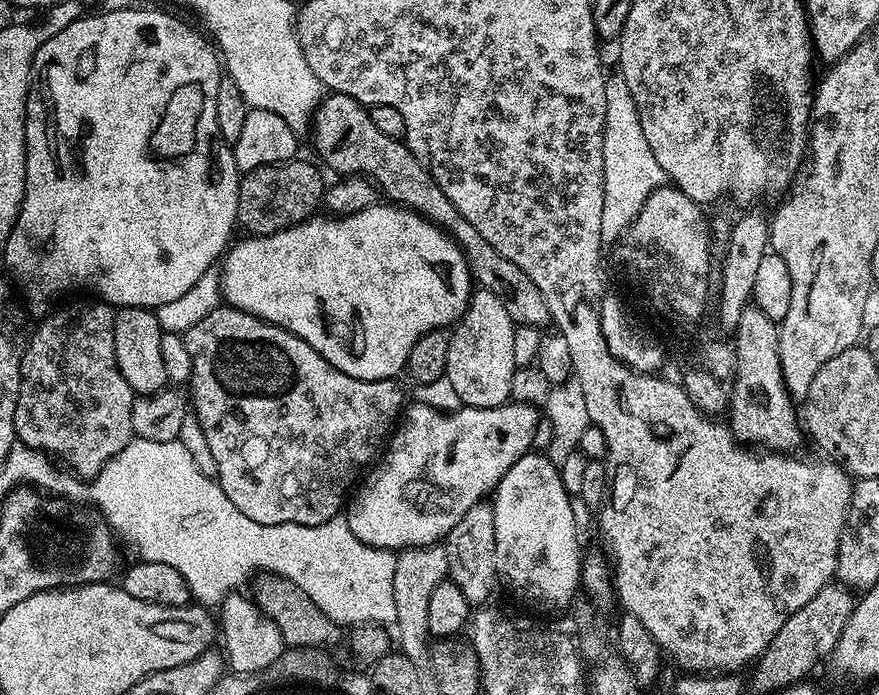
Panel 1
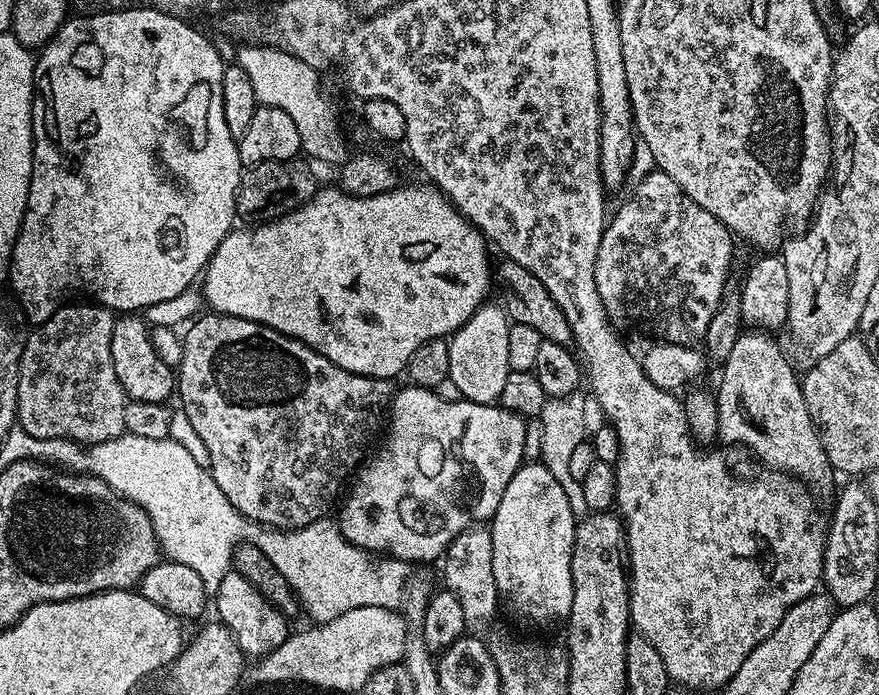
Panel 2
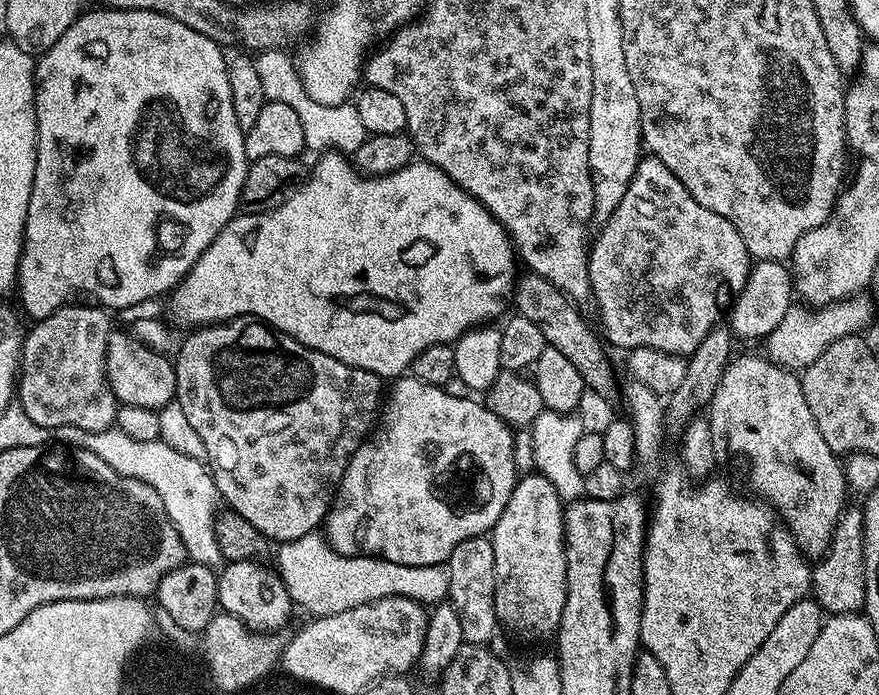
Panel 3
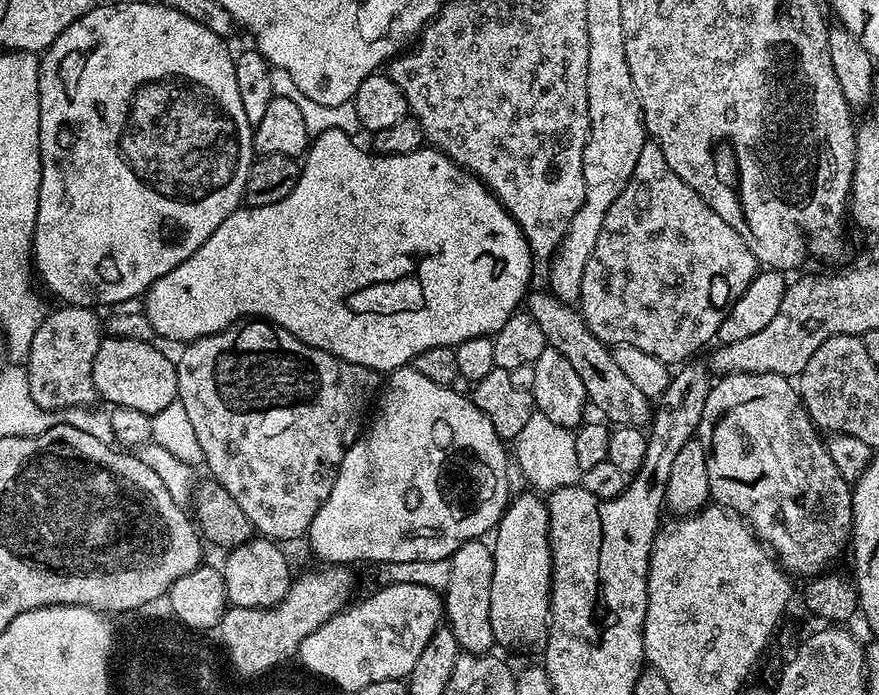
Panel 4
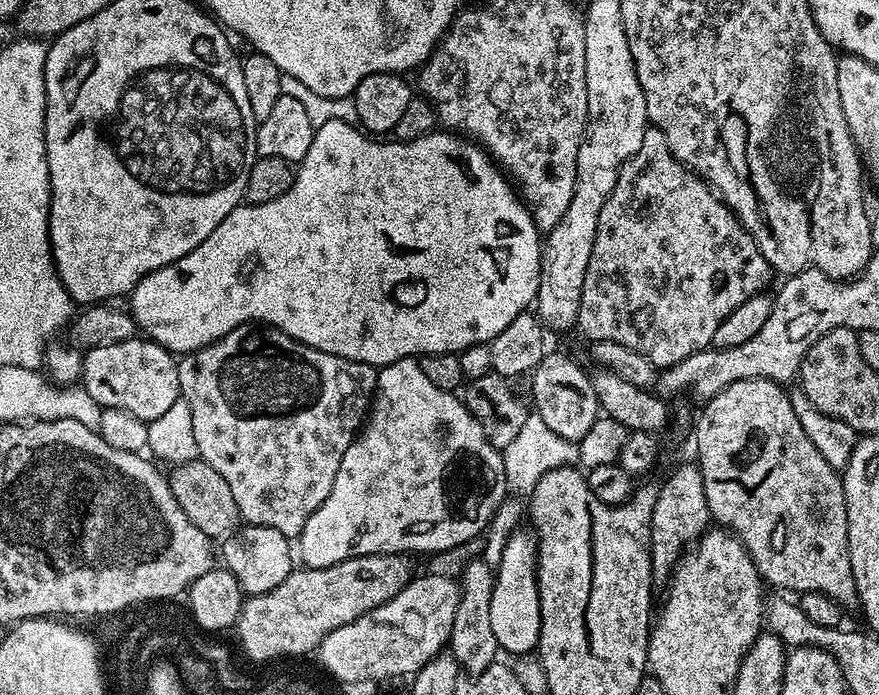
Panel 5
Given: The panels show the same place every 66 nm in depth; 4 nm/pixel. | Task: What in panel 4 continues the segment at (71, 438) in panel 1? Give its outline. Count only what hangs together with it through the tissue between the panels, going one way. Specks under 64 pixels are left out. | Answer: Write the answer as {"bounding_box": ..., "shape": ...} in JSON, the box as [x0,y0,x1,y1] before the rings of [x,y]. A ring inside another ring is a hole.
{"bounding_box":[26,306,102,408],"shape":[[[60,306],[57,312],[49,311],[42,326],[30,342],[26,357],[26,371],[30,382],[30,394],[40,408],[84,408],[97,403],[94,386],[94,354],[102,339],[102,320],[90,308]]]}

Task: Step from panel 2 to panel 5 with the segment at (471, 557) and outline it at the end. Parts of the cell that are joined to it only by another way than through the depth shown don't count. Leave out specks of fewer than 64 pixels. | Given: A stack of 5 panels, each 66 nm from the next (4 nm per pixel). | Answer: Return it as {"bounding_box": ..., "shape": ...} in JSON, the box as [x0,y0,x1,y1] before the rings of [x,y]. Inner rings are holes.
{"bounding_box":[447,558,498,674],"shape":[[[483,558],[474,559],[466,564],[458,577],[461,587],[460,601],[457,609],[454,610],[452,633],[448,639],[447,647],[454,654],[461,669],[468,674],[486,670],[498,660],[494,630],[490,627],[490,594],[494,590],[495,581],[493,568]]]}

